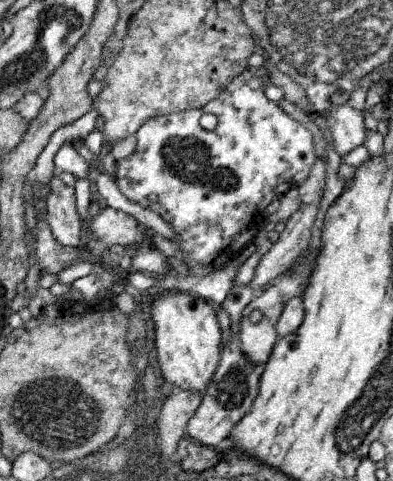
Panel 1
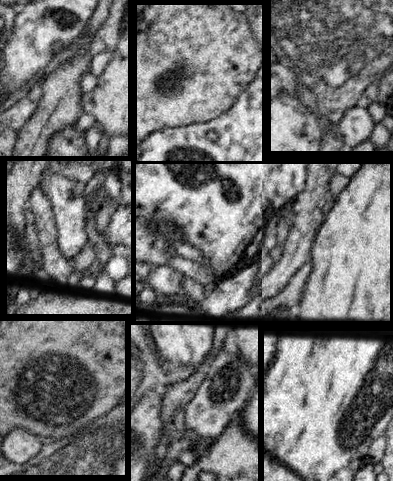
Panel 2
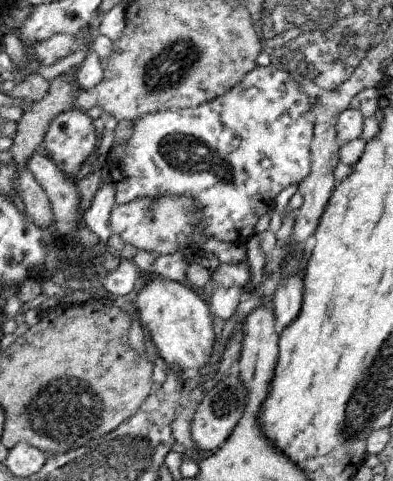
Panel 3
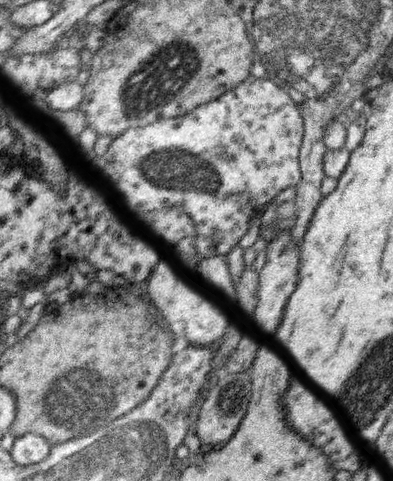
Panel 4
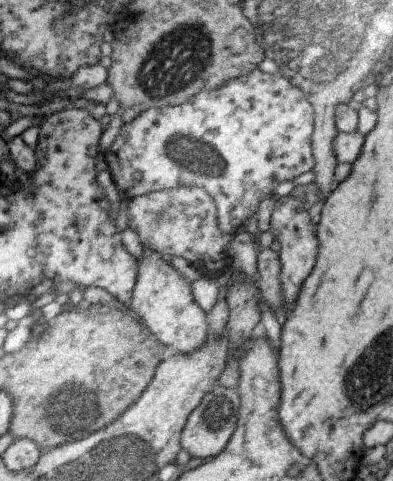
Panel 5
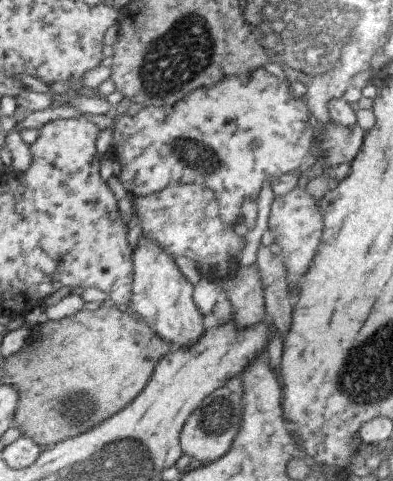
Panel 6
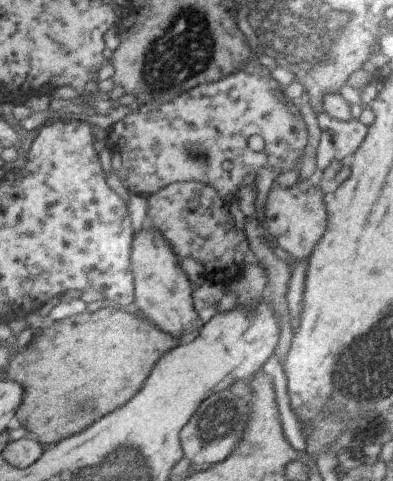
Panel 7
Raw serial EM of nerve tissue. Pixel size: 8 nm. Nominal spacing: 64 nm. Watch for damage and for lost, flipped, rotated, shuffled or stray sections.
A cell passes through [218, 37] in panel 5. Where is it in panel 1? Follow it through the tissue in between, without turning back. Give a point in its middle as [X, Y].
[187, 43]

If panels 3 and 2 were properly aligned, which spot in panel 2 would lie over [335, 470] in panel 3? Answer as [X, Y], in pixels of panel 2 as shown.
[337, 471]

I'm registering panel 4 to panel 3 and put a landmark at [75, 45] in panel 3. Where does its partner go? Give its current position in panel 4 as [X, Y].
[52, 68]

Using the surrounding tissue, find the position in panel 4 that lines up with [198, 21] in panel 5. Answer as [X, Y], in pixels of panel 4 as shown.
[190, 29]

